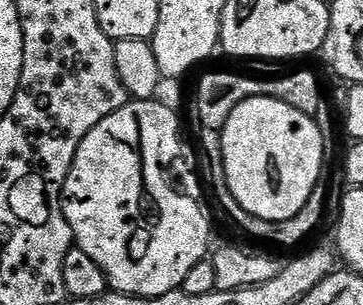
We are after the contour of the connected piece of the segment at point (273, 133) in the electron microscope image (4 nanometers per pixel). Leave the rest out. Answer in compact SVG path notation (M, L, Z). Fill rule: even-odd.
M250 98L233 108L223 129L222 169L229 192L233 192L237 204L241 204L247 214L266 222L288 222L305 208L323 174L323 130L315 121L312 115L297 112L297 108L276 98Z

